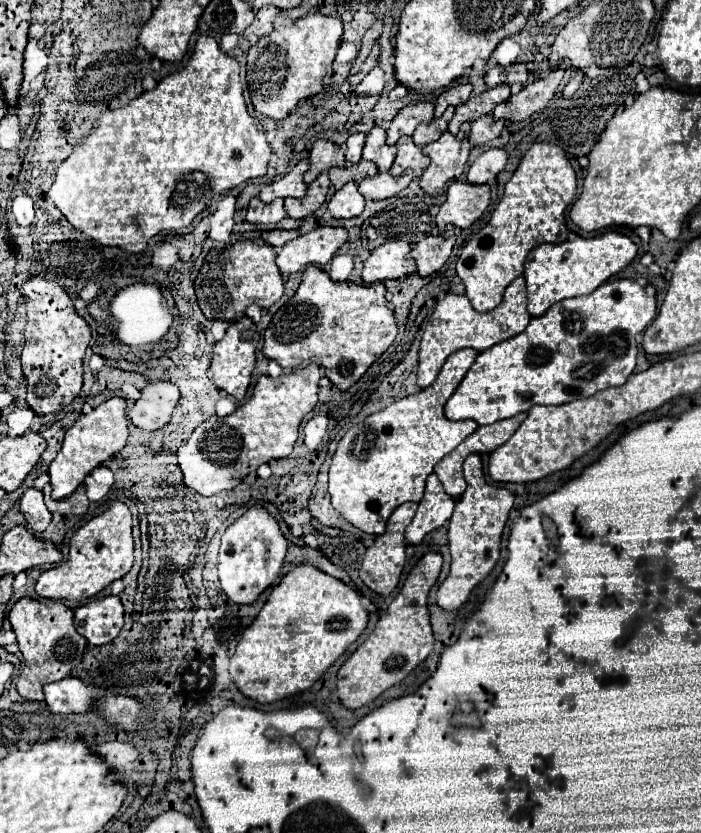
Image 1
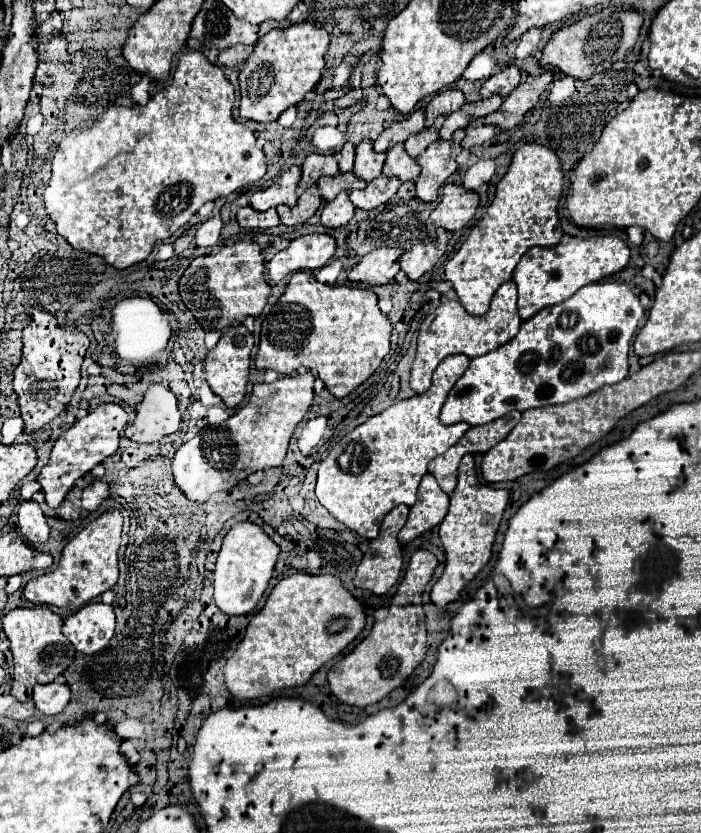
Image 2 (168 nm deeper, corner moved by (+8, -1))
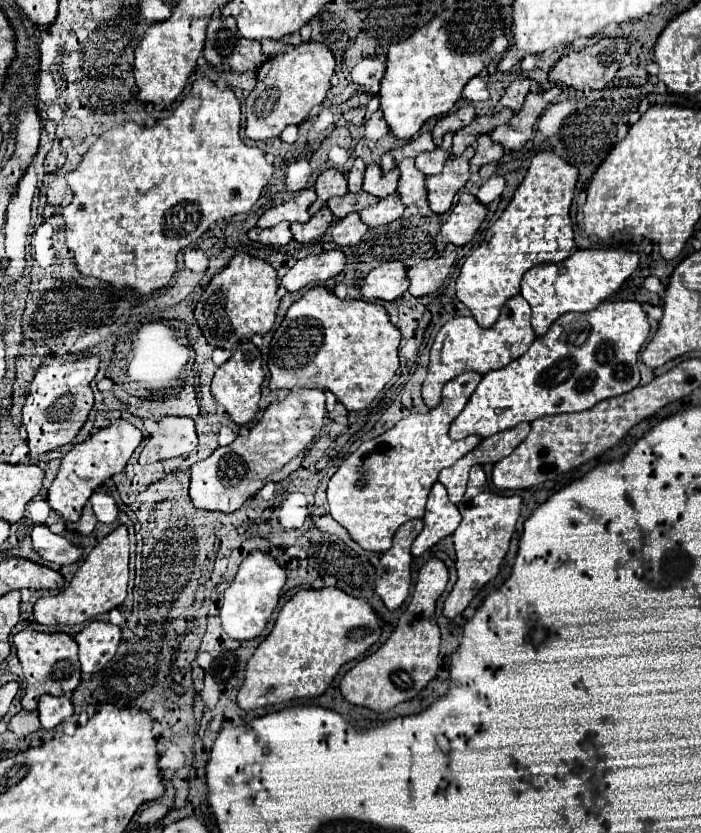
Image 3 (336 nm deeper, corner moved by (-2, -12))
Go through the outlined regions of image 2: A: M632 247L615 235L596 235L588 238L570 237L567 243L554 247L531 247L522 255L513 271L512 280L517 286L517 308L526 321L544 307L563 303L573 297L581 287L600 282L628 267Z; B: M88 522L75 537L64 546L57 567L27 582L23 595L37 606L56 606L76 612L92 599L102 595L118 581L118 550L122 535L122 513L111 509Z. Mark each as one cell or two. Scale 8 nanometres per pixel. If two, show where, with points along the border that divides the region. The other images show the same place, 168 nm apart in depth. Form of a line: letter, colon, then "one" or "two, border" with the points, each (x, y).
A: one
B: one

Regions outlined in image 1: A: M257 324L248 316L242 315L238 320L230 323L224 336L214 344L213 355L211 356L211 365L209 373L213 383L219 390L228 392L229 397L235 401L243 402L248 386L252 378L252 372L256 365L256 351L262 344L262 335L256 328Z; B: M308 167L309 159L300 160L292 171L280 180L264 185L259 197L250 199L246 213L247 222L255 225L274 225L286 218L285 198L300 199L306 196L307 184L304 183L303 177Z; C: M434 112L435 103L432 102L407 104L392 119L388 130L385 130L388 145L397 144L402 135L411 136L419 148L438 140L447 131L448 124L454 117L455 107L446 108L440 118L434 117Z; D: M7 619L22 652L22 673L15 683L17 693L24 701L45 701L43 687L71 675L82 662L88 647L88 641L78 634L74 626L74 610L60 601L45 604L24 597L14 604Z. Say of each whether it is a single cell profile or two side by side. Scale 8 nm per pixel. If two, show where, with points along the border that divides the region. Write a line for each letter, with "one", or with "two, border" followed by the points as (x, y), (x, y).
A: one
B: two, border (258, 197), (266, 203), (276, 197), (284, 198)
C: two, border (435, 117), (429, 121), (422, 122), (413, 131), (412, 136)
D: one

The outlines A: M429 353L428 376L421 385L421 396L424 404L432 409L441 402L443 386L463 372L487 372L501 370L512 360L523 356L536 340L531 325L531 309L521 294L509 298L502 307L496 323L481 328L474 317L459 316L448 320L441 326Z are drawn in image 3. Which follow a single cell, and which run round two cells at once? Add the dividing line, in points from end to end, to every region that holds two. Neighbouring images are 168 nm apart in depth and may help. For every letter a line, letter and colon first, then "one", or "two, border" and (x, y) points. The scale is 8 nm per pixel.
A: one

